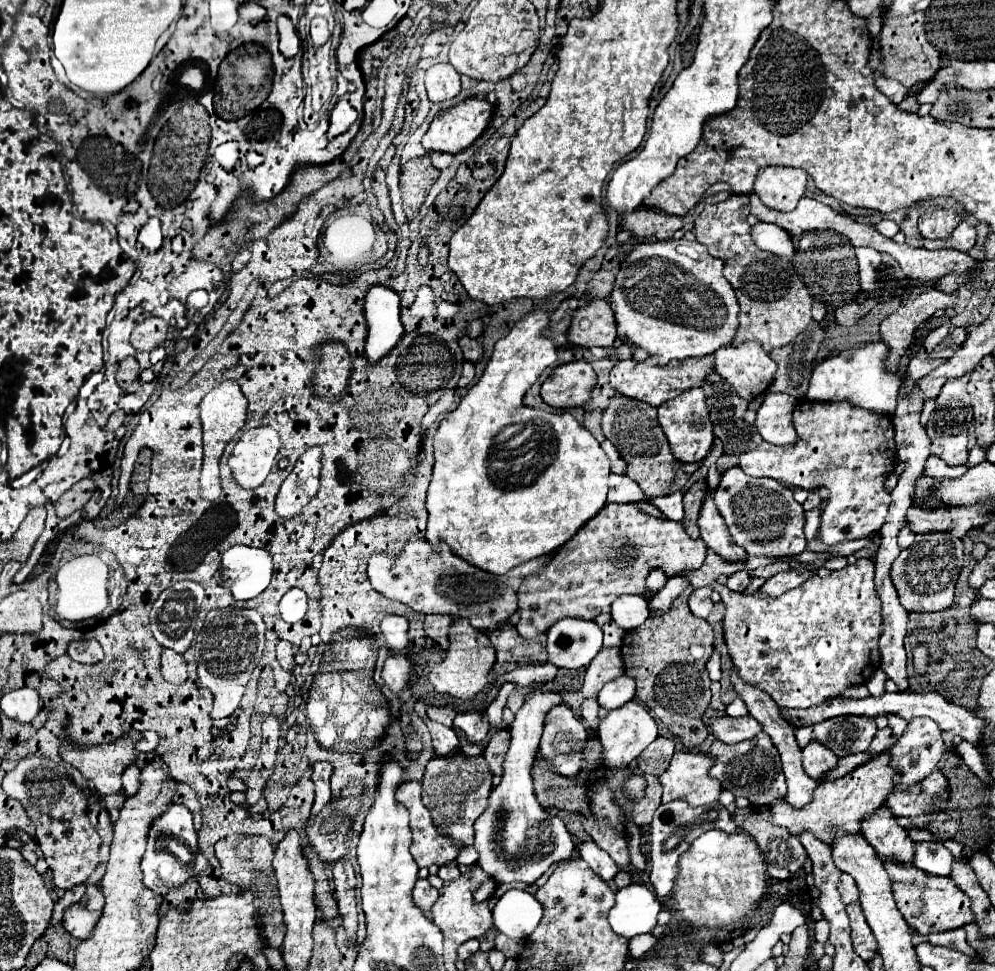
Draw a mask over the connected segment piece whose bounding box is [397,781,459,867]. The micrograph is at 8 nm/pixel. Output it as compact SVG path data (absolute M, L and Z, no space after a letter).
M415 781L403 783L403 787L399 787L397 791L399 801L407 807L411 815L411 833L413 833L411 855L419 867L429 867L429 865L441 867L455 861L459 847L453 845L451 839L435 831L431 815L427 807L421 803L419 791L421 791L421 785Z

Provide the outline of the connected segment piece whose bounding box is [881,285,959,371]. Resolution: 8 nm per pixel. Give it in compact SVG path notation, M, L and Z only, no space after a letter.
M929 285L916 286L915 289L909 293L907 301L903 301L903 305L901 305L895 313L887 315L887 317L881 321L881 339L883 339L883 341L889 345L889 349L891 349L891 355L889 355L889 367L891 367L891 371L897 371L901 355L903 355L903 353L907 351L907 347L911 345L911 335L913 335L929 317L933 317L933 313L935 313L937 309L955 307L955 305L957 305L957 299L959 299L959 293L957 293L957 291L945 293L945 291L941 291L941 289L933 287L933 285L931 285L931 287L929 287Z

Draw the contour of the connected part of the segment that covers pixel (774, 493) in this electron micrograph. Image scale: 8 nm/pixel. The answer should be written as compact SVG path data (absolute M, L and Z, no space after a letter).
M731 467L721 475L721 483L715 491L715 505L729 529L729 535L739 547L747 551L749 557L755 557L755 555L781 557L781 555L799 555L805 551L805 543L807 543L803 535L805 511L803 511L803 505L799 505L793 499L793 491L783 483L769 477L749 477L743 473L741 467Z

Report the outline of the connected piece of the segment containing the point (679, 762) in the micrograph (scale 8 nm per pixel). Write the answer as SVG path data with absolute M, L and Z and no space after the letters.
M675 751L667 771L659 777L663 785L663 803L685 801L691 807L715 803L721 785L707 773L711 763L713 759L703 753Z

